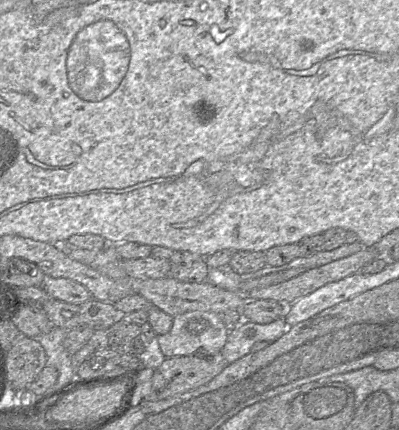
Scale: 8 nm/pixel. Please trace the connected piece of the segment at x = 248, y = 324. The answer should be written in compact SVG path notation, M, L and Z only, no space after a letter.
M279 318L268 324L243 320L238 327L229 332L226 344L221 350L222 357L228 365L232 364L249 354L255 343L260 341L273 343L278 340L287 328L284 318Z

